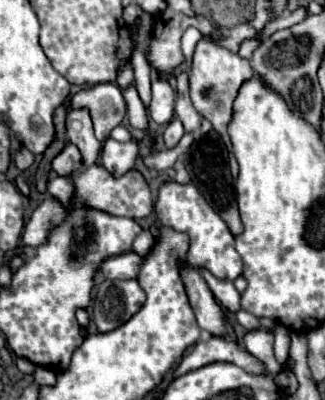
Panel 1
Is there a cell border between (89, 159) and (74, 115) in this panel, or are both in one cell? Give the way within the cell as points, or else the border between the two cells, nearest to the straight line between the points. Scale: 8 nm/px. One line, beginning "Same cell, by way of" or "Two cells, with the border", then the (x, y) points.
Same cell, by way of (85, 120)

